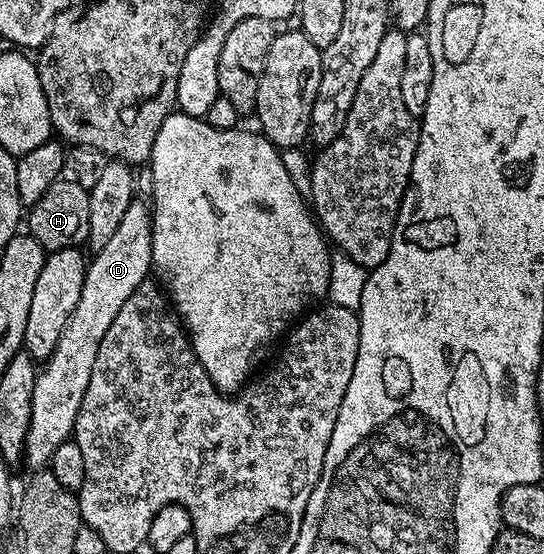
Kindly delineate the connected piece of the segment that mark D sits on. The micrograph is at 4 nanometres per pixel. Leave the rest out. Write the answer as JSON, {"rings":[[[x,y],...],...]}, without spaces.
{"rings":[[[134,201],[122,216],[114,237],[91,256],[84,272],[82,297],[78,297],[78,305],[74,305],[74,313],[62,331],[54,353],[39,368],[30,401],[30,425],[24,446],[27,466],[47,468],[56,450],[67,439],[69,442],[73,438],[78,409],[82,397],[86,397],[86,385],[90,385],[94,357],[98,357],[98,345],[102,345],[106,329],[110,329],[114,317],[118,317],[118,309],[126,305],[126,297],[146,282],[152,270],[152,213],[147,202]]]}

